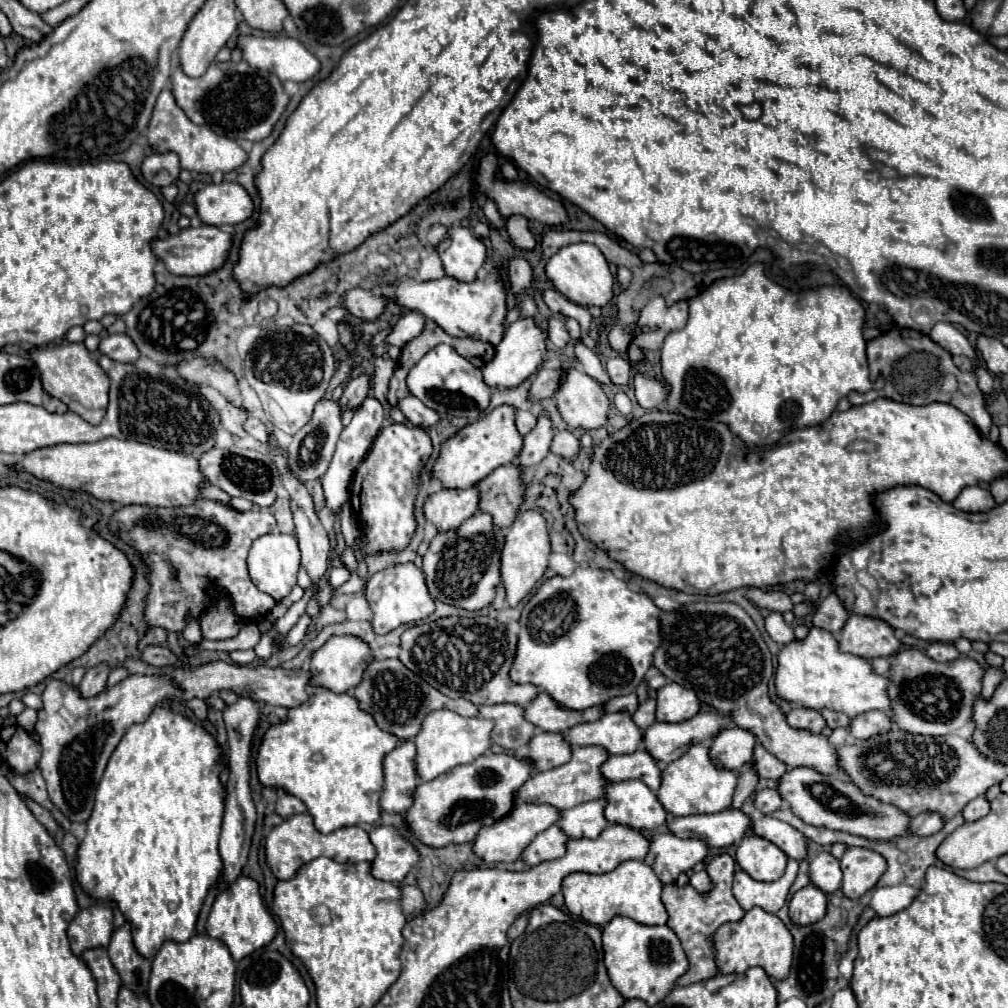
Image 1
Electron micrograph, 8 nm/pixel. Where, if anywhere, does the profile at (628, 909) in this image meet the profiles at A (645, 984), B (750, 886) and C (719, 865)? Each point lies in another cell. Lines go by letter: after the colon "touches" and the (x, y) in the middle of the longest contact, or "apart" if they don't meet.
A: touches (634, 921)
B: apart
C: touches (664, 904)

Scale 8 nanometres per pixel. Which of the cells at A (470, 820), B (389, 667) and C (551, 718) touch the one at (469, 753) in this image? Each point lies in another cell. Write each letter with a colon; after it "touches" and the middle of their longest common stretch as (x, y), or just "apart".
A: touches (453, 767)
B: touches (439, 709)
C: apart

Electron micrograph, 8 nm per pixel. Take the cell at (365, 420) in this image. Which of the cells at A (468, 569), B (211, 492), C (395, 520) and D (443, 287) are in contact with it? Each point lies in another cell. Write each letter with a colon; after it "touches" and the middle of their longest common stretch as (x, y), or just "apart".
A: apart
B: apart
C: touches (362, 460)
D: apart

